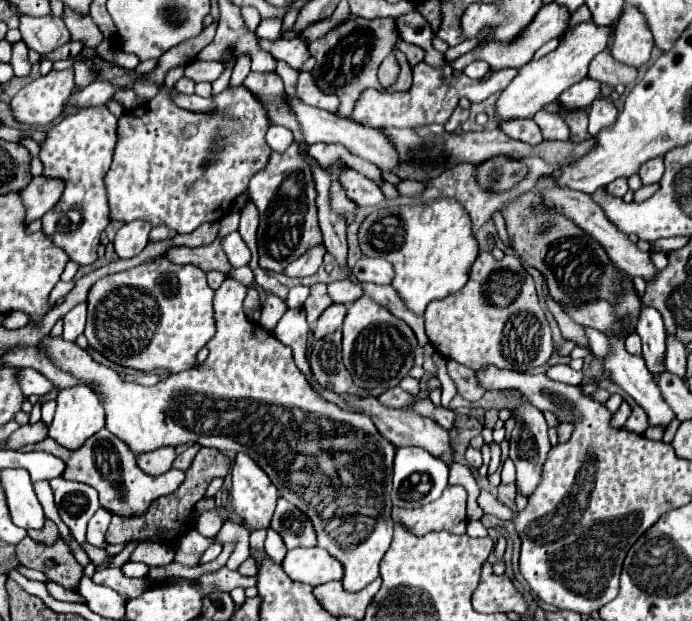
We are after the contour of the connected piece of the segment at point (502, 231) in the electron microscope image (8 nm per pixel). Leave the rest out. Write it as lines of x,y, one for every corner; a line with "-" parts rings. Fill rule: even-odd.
495,213
495,215
493,215
493,217
492,217
492,220
496,226
496,229
497,229
500,239
503,241
503,243
507,247
510,247
511,239
508,235
505,220
503,219
503,216
500,213

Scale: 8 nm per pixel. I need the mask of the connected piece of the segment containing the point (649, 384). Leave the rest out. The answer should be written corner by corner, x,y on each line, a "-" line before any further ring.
609,337
609,341
611,341
611,347
613,347
613,353
607,359
603,359
603,369
611,373
611,381
613,383
617,383
623,391
627,391
635,399
635,403
645,409
647,419
649,419
649,427
661,427
665,431
671,425
671,421
675,419
675,413
663,401
661,391
657,387
657,381
653,377
649,377
649,371
645,369
645,361
641,361
639,355
629,355
629,353
625,353
625,349
621,349
621,345
623,345
625,339

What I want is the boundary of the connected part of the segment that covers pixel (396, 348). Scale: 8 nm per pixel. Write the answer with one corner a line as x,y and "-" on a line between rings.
363,295
349,305
349,311
343,321
343,361
353,381
365,389
389,389
397,387
403,377
407,377
413,367
413,353
417,347
415,333
411,327
393,317
383,305

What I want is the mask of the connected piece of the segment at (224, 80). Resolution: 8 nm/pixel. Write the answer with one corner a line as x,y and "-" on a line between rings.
224,69
220,77
212,83
212,96
218,95
228,87
231,74
232,69

